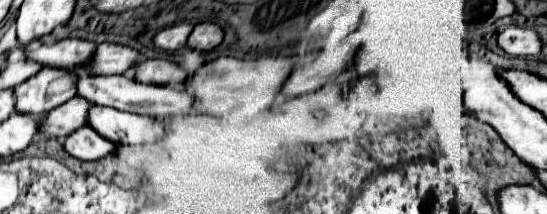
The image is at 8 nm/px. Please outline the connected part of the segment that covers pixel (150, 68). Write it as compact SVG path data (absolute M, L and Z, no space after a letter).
M169 60L137 62L131 70L133 70L133 80L137 80L137 82L155 84L155 86L171 86L171 88L177 88L177 82L181 88L185 78L189 76L187 72L183 72L177 64L173 64Z

